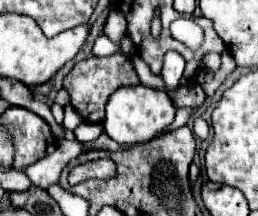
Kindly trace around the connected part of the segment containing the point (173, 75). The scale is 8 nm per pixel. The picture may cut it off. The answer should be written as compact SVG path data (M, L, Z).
M169 50L165 54L165 60L163 60L163 70L161 70L161 76L165 80L165 84L175 90L179 86L179 80L183 76L183 68L185 68L185 60L183 56L179 56L175 50Z

